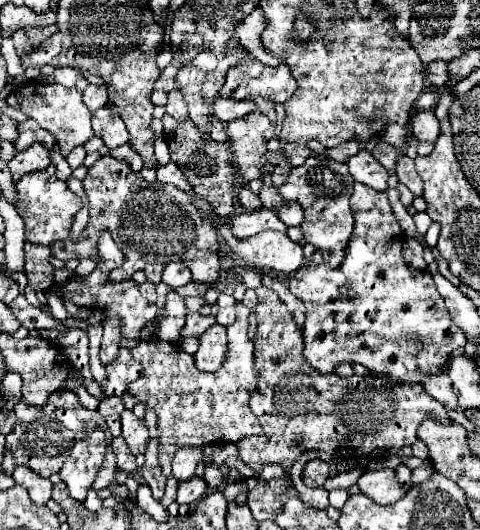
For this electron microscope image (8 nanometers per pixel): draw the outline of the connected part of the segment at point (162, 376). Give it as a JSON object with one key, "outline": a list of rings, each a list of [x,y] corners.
{"outline":[[[241,303],[237,305],[237,319],[235,323],[229,327],[229,349],[227,349],[227,357],[223,361],[223,365],[219,367],[219,371],[215,373],[203,373],[193,365],[193,357],[189,353],[185,353],[179,345],[175,343],[167,343],[161,339],[149,339],[149,341],[141,341],[135,349],[131,349],[133,357],[139,359],[141,367],[143,367],[143,377],[139,377],[137,381],[129,383],[127,393],[133,395],[137,399],[137,403],[145,405],[145,411],[155,411],[157,413],[157,423],[159,423],[159,465],[163,469],[163,475],[167,479],[165,485],[165,495],[161,499],[163,507],[169,507],[175,501],[177,495],[177,483],[169,483],[169,479],[173,479],[171,473],[171,459],[175,455],[177,449],[181,447],[201,447],[207,443],[221,443],[221,441],[241,441],[245,437],[253,437],[253,435],[261,435],[261,425],[257,421],[257,417],[253,415],[251,407],[249,407],[249,399],[259,393],[255,389],[259,377],[255,373],[255,365],[253,365],[253,343],[249,339],[249,313],[251,309],[243,307]]]}

